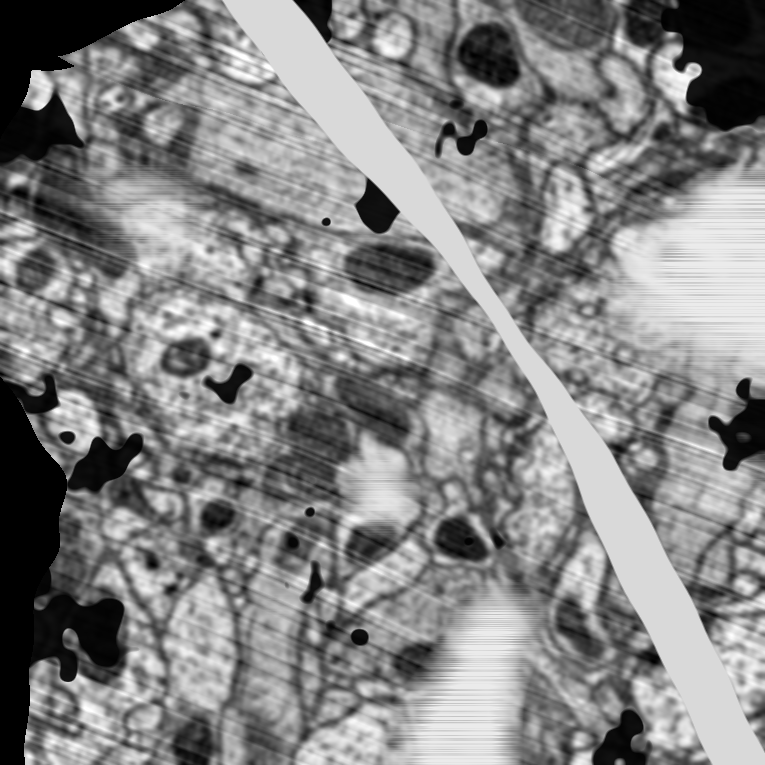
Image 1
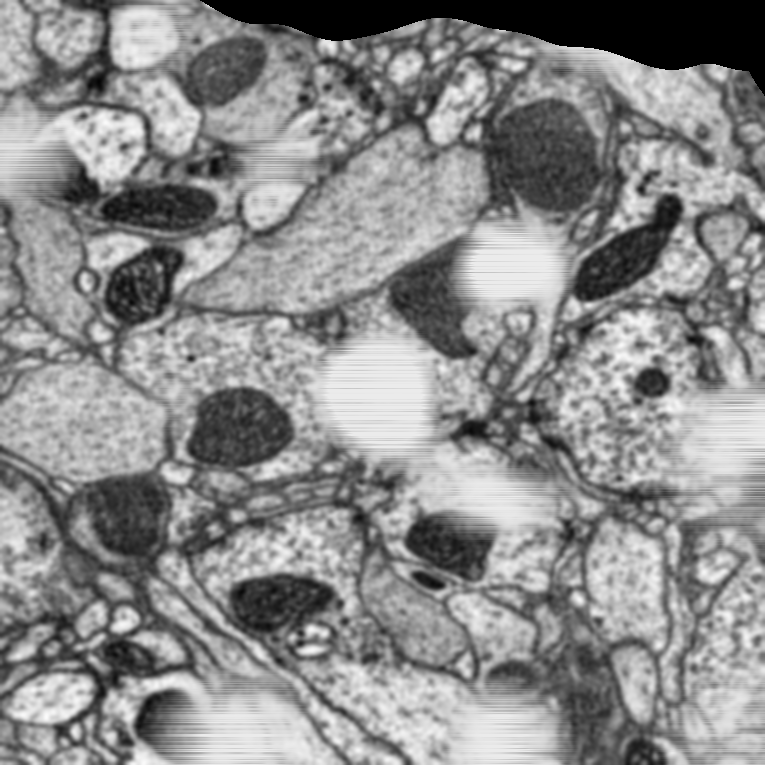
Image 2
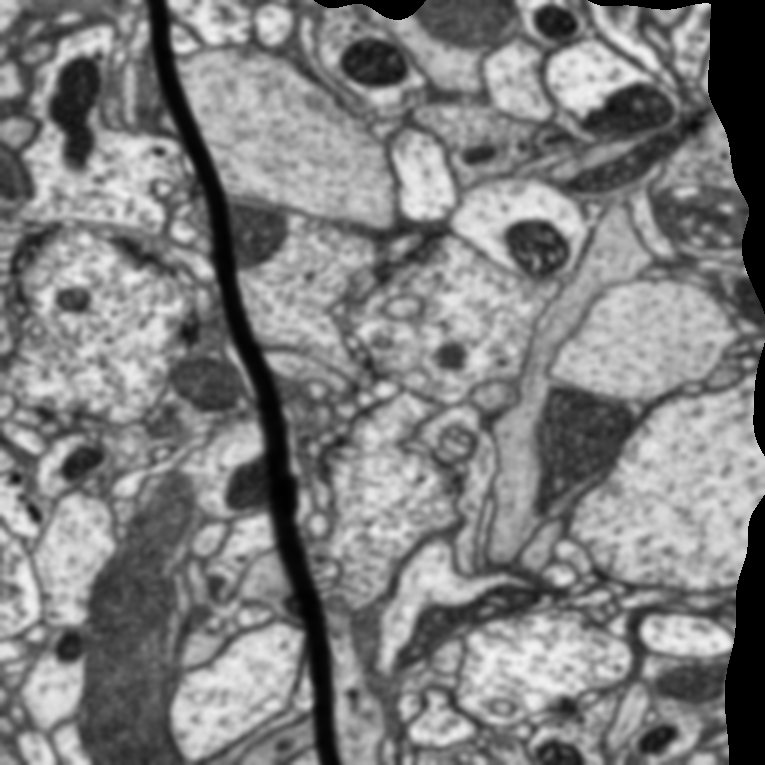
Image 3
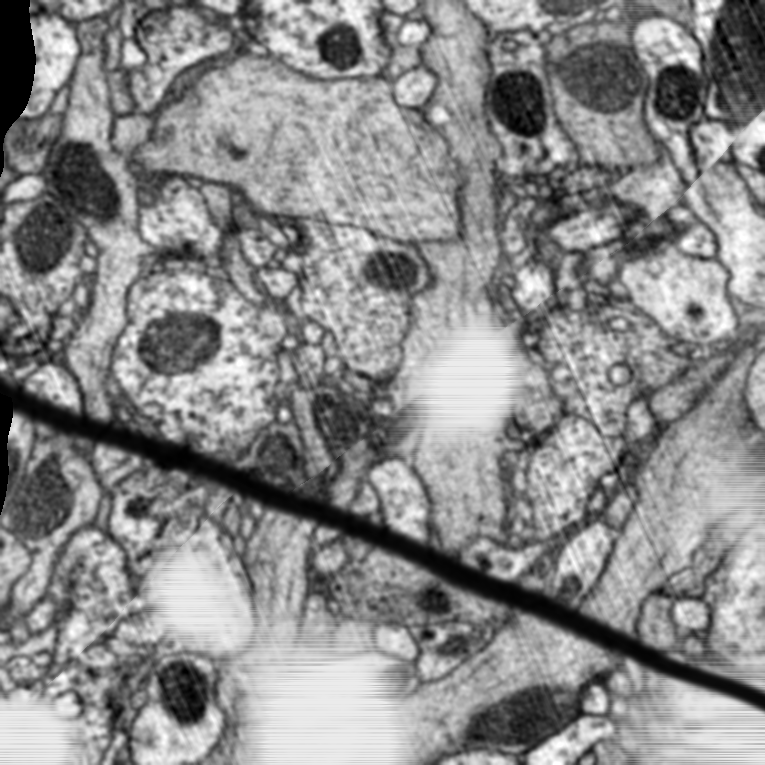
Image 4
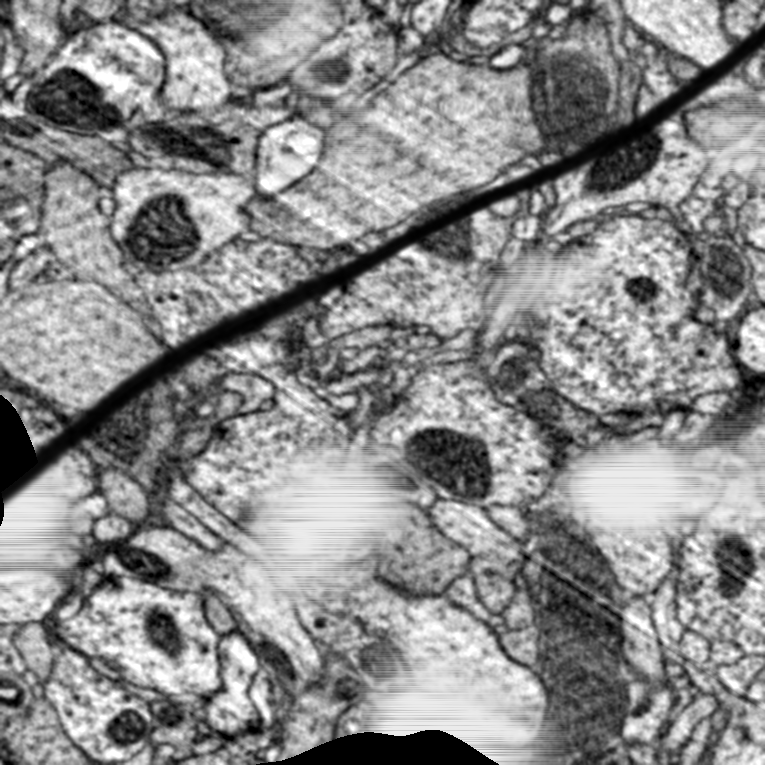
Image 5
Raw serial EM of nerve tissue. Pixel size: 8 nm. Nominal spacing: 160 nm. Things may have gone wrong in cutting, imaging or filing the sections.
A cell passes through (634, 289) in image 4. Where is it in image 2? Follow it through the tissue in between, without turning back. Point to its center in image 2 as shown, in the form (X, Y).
(140, 279)

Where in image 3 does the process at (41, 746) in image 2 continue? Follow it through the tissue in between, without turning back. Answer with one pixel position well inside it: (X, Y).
(634, 703)

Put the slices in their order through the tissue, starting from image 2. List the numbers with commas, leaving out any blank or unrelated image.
2, 5, 3, 1, 4

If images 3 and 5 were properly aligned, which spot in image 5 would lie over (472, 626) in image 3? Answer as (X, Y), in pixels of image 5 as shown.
(201, 601)

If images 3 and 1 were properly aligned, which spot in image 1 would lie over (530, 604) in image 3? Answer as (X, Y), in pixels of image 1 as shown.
(721, 601)

